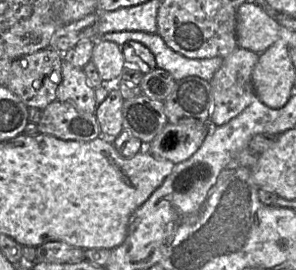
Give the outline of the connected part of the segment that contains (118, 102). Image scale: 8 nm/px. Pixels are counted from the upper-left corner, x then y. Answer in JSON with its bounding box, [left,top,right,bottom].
[95,82,124,143]

